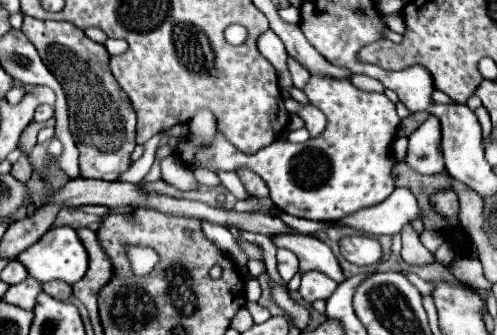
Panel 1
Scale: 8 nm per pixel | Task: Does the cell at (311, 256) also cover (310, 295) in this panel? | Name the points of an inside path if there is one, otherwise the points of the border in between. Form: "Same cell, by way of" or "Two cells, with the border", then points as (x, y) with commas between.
Two cells, with the border (298, 290), (301, 285), (301, 274), (308, 271), (320, 271), (339, 284)

